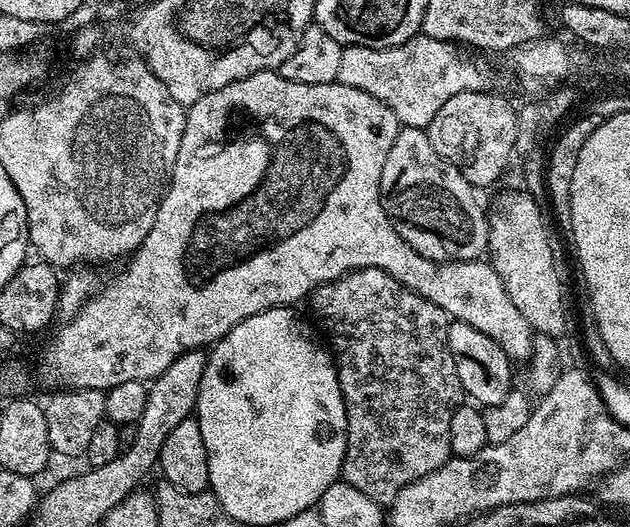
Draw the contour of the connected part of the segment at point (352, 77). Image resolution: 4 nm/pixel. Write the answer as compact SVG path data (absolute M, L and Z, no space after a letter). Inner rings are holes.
M424 35L412 37L407 43L390 49L346 45L339 55L337 81L367 91L367 95L379 99L379 103L391 107L402 126L428 130L431 119L435 119L435 111L439 111L451 95L490 88L488 67L460 51L465 52L454 42Z

